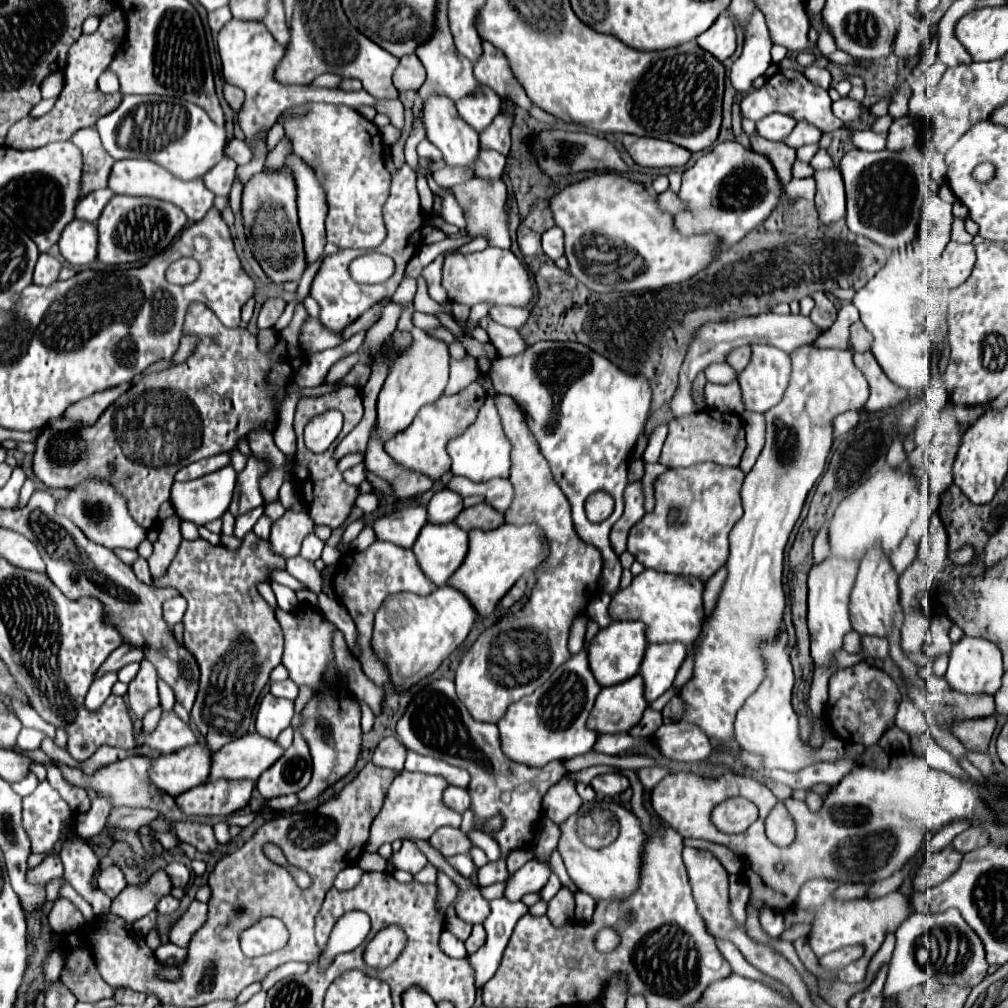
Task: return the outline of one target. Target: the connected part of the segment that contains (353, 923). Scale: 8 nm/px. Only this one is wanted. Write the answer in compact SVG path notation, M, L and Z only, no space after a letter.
M361 911L345 913L333 927L333 933L329 937L325 955L321 957L319 969L323 971L337 953L349 953L349 951L357 949L367 939L369 931L371 931L369 915L365 915Z

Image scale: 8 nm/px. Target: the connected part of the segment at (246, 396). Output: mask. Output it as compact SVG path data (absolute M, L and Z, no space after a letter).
M191 303L185 315L185 335L195 335L197 345L189 359L171 369L141 377L127 393L123 393L115 403L111 403L103 411L103 415L91 425L69 419L65 415L51 419L35 441L33 453L35 477L43 481L49 489L63 489L67 493L77 489L77 485L81 485L87 479L109 481L125 499L131 517L143 529L155 527L159 507L171 497L169 489L177 469L187 467L193 461L233 449L237 445L237 439L245 437L249 429L255 429L255 425L267 427L269 431L273 429L275 411L271 391L267 389L265 379L269 375L275 385L283 387L297 371L299 363L303 361L297 337L305 317L307 311L303 309L303 305L297 305L291 325L279 333L275 349L265 355L257 349L257 339L247 329L227 329L225 325L221 325L215 313L209 311L203 303Z

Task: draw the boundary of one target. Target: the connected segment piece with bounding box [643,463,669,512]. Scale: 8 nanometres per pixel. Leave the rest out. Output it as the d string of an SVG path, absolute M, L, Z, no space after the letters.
M645 463L645 475L643 475L643 492L644 492L644 508L650 512L654 509L655 499L653 499L653 487L655 481L667 471L669 467L661 465L661 463Z

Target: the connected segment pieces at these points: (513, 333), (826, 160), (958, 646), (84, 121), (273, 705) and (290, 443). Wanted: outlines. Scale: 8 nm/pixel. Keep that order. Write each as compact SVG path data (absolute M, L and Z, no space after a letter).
M483 317L479 325L489 333L489 339L497 349L499 357L503 357L503 351L507 351L507 355L521 355L527 349L527 343L523 341L517 329L503 327L495 323L491 317Z
M822 148L818 150L816 155L812 158L810 165L815 170L829 169L834 167L834 163L829 154Z
M963 637L961 641L957 641L953 645L951 655L949 655L949 667L947 667L947 673L945 673L949 687L953 687L961 693L993 695L1001 685L1001 675L1003 675L1001 651L991 641L981 639L981 637Z
M115 7L113 13L109 13L101 19L101 25L95 33L81 35L79 41L75 45L71 45L69 55L67 55L67 67L65 67L65 87L63 87L61 97L57 99L53 109L49 113L45 113L43 117L37 117L37 119L25 117L25 119L17 121L9 129L5 145L13 147L13 149L37 149L37 147L43 147L51 141L65 141L77 129L93 127L99 117L117 109L117 105L121 103L121 95L119 93L109 93L109 95L103 93L97 87L97 79L113 61L113 55L115 55L113 39L127 31L123 17L125 15L121 13L121 7Z
M267 693L261 699L257 711L257 733L277 739L279 733L291 725L291 719L293 719L293 701L279 699Z
M287 395L281 407L281 423L275 431L275 443L277 447L285 453L285 455L293 455L295 453L295 431L293 431L293 413L295 413L295 405L299 401L299 395Z

